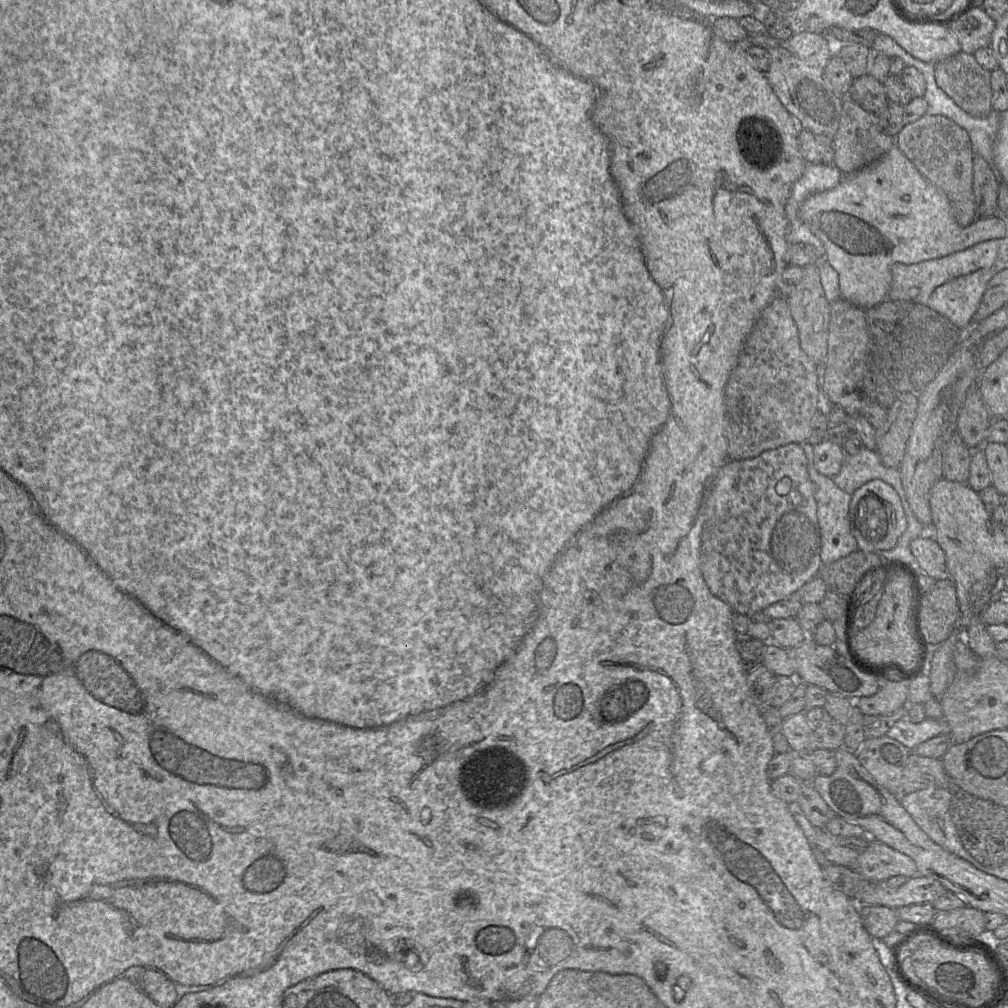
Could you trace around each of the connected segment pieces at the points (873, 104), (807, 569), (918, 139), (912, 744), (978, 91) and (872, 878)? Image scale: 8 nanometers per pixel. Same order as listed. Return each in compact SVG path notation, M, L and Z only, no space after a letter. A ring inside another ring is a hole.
M869 74L854 78L848 96L861 108L876 116L879 116L889 103L883 83Z
M789 443L767 450L754 458L728 460L711 482L706 500L704 526L701 534L701 572L710 592L727 603L734 613L750 617L766 607L796 593L803 585L818 577L821 561L821 530L817 518L814 484L807 469L807 458L799 443Z
M925 114L917 121L904 125L896 136L896 145L929 182L946 194L952 214L960 226L966 227L977 219L973 192L975 153L964 128L946 116Z
M906 705L906 713L903 715L901 719L899 719L887 732L887 736L890 738L893 738L903 745L905 745L907 748L909 748L911 751L919 745L922 742L925 742L933 737L936 737L938 735L942 734L949 734L949 725L946 722L944 718L941 719L934 719L934 718L928 718L926 717L922 722L920 723L913 723L909 719L909 715L907 713L907 705Z
M963 51L935 63L937 85L965 112L973 117L986 117L992 110L991 71L982 67L973 54Z
M872 840L849 868L870 883L881 883L895 876L920 876L912 858L877 840Z

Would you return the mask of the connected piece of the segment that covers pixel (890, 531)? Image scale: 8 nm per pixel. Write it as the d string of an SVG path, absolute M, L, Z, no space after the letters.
M879 479L868 481L851 494L849 521L858 549L865 552L892 549L907 527L907 519L897 492Z

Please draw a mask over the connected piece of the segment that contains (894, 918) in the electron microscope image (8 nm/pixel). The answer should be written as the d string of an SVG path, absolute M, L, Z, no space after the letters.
M859 905L862 924L873 939L889 935L900 921L897 910L886 906Z

